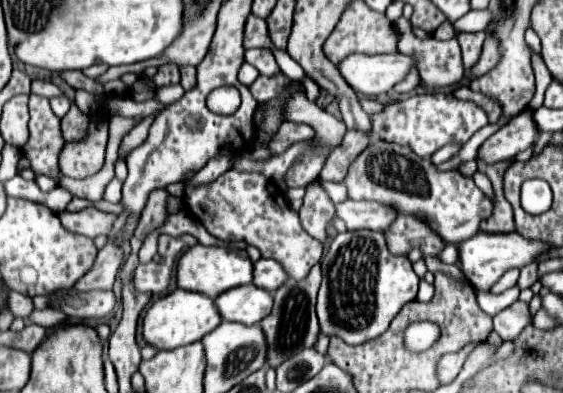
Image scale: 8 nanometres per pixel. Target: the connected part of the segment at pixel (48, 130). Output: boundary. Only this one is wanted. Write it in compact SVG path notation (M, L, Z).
M30 93L30 139L24 145L24 155L32 161L36 175L48 175L58 183L58 153L64 143L60 119L50 109L48 99Z

